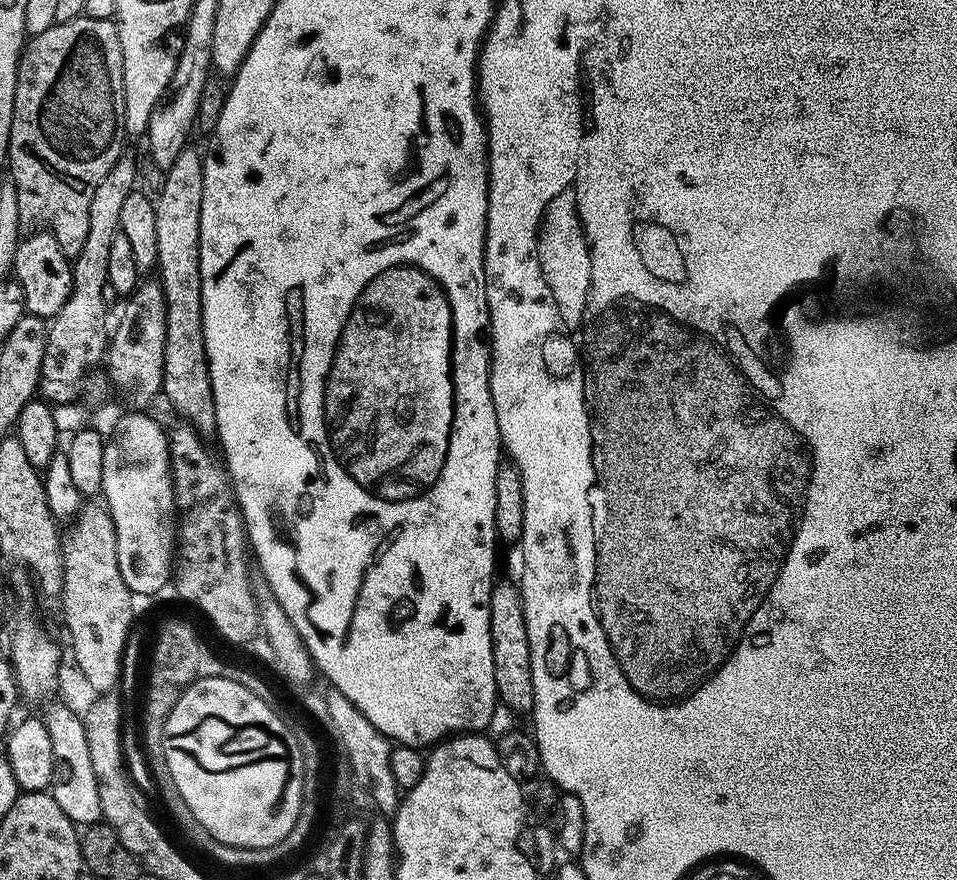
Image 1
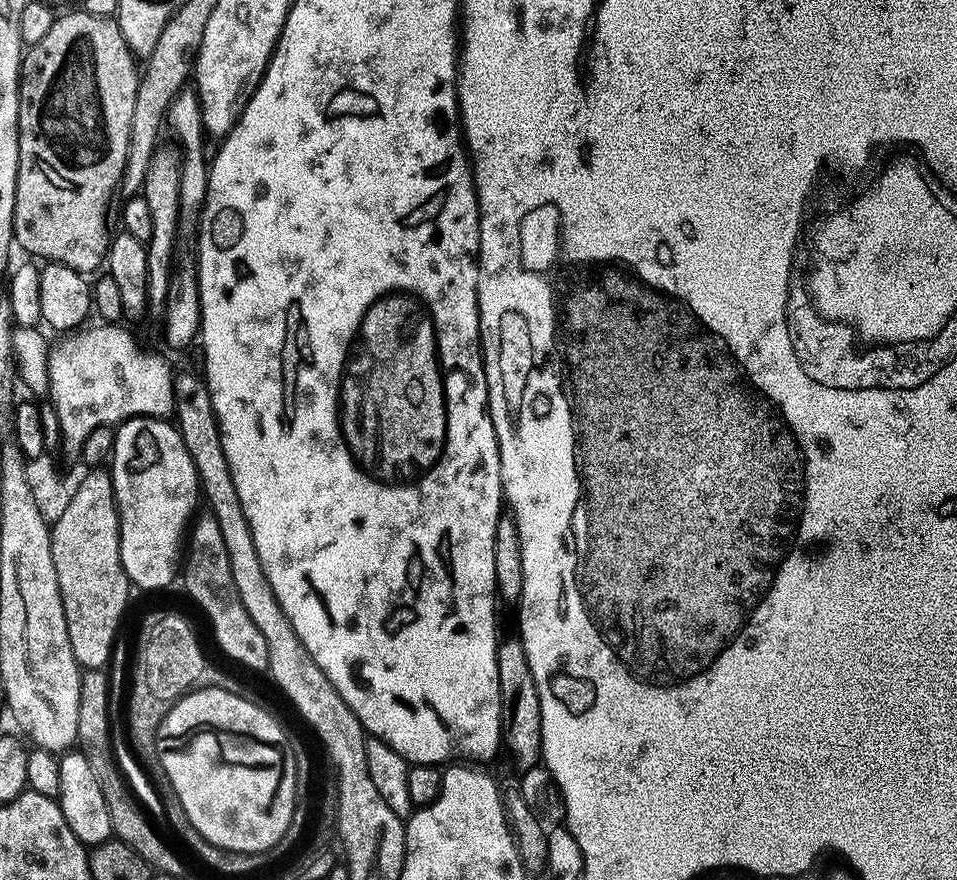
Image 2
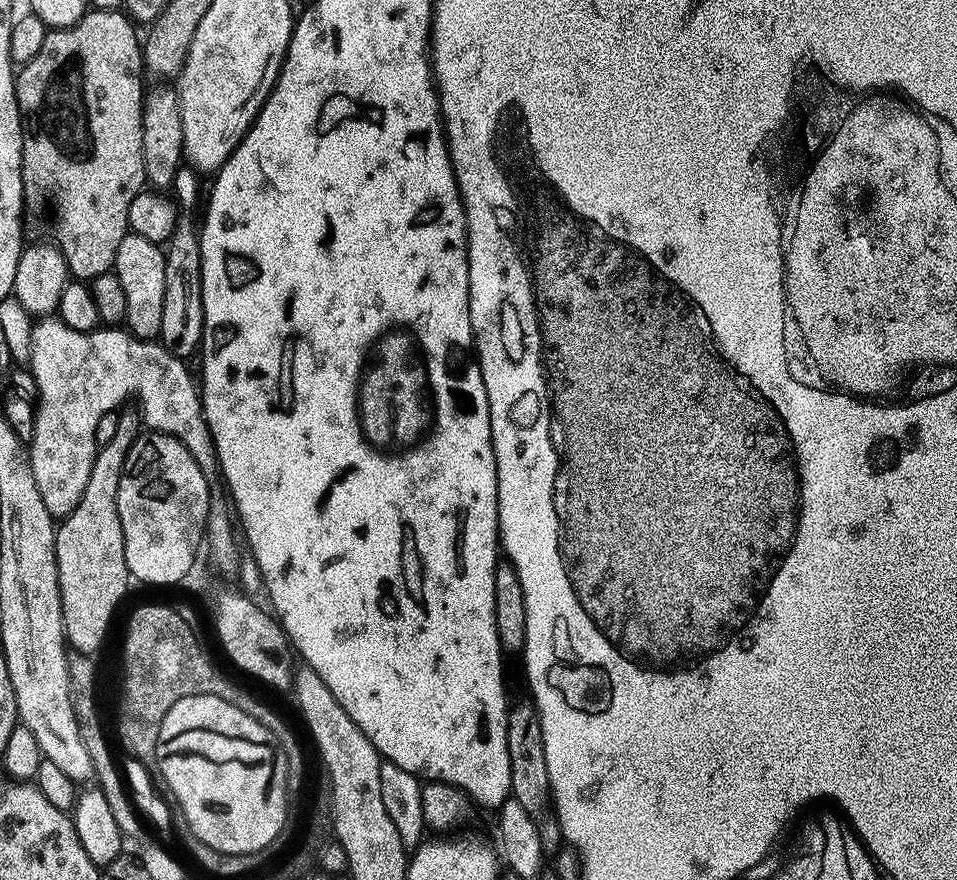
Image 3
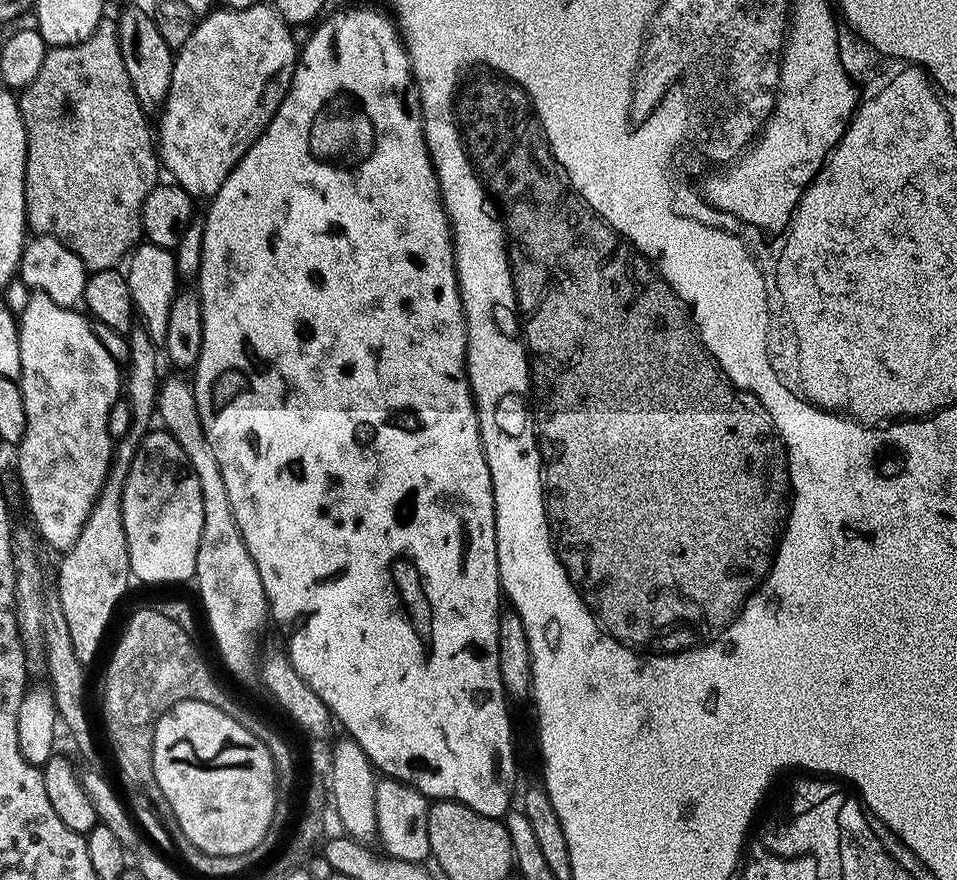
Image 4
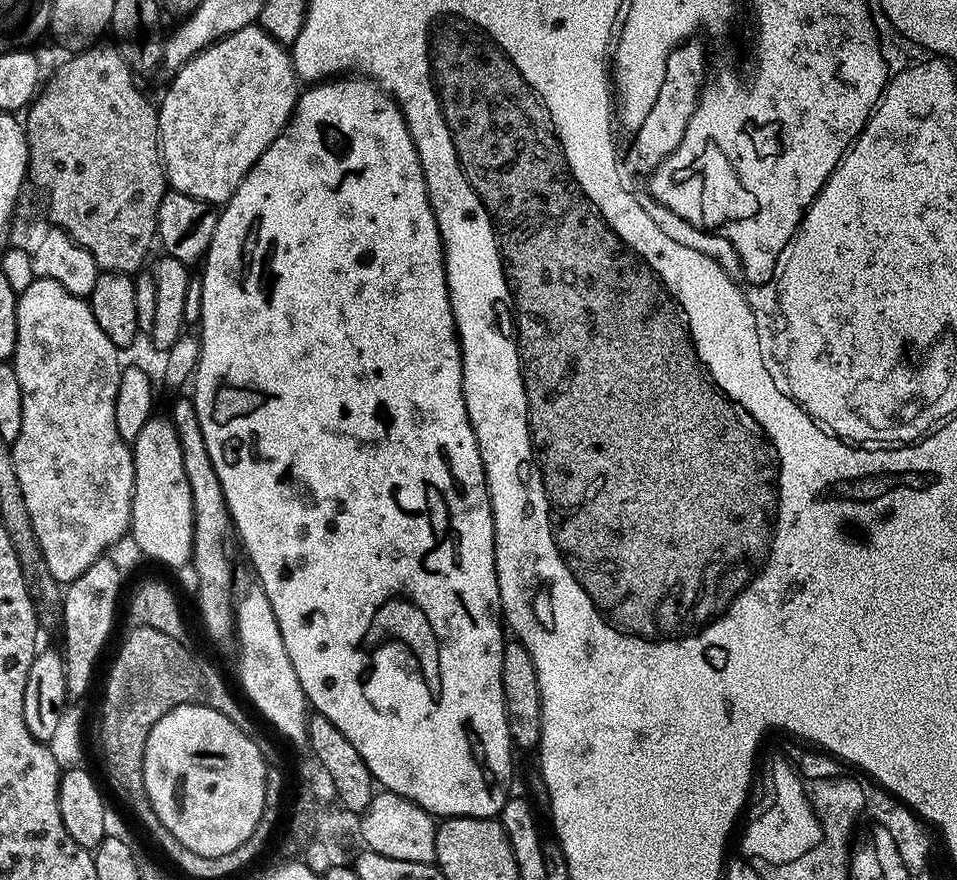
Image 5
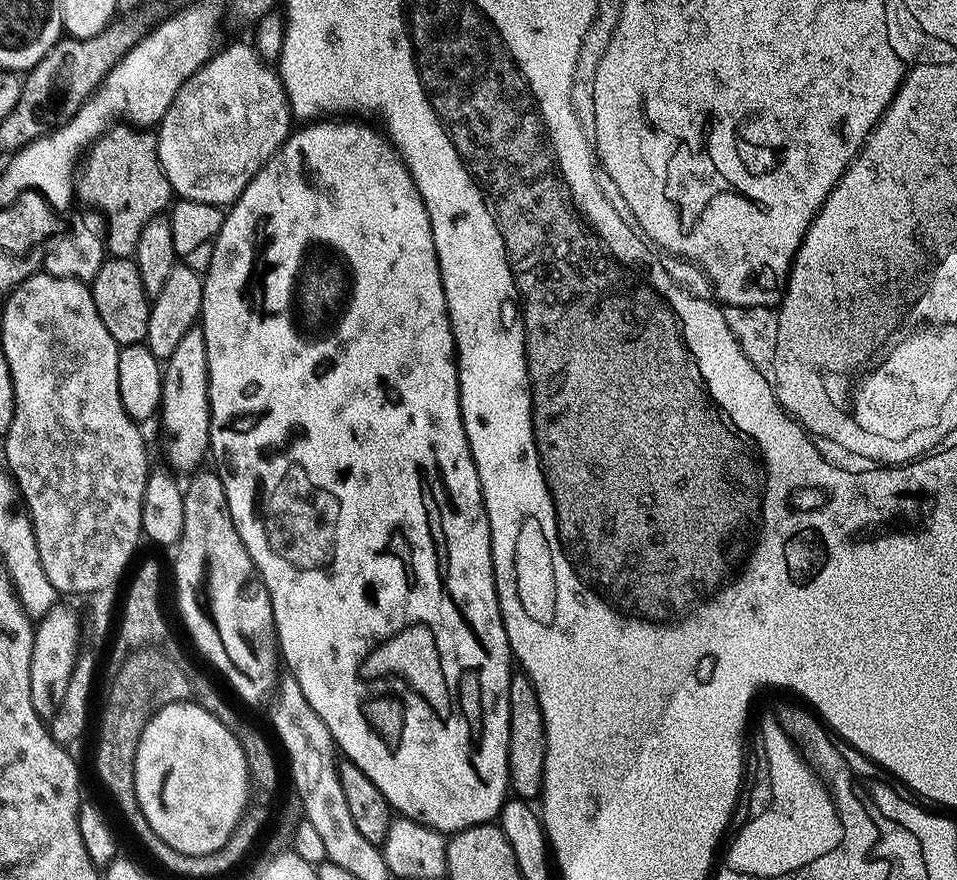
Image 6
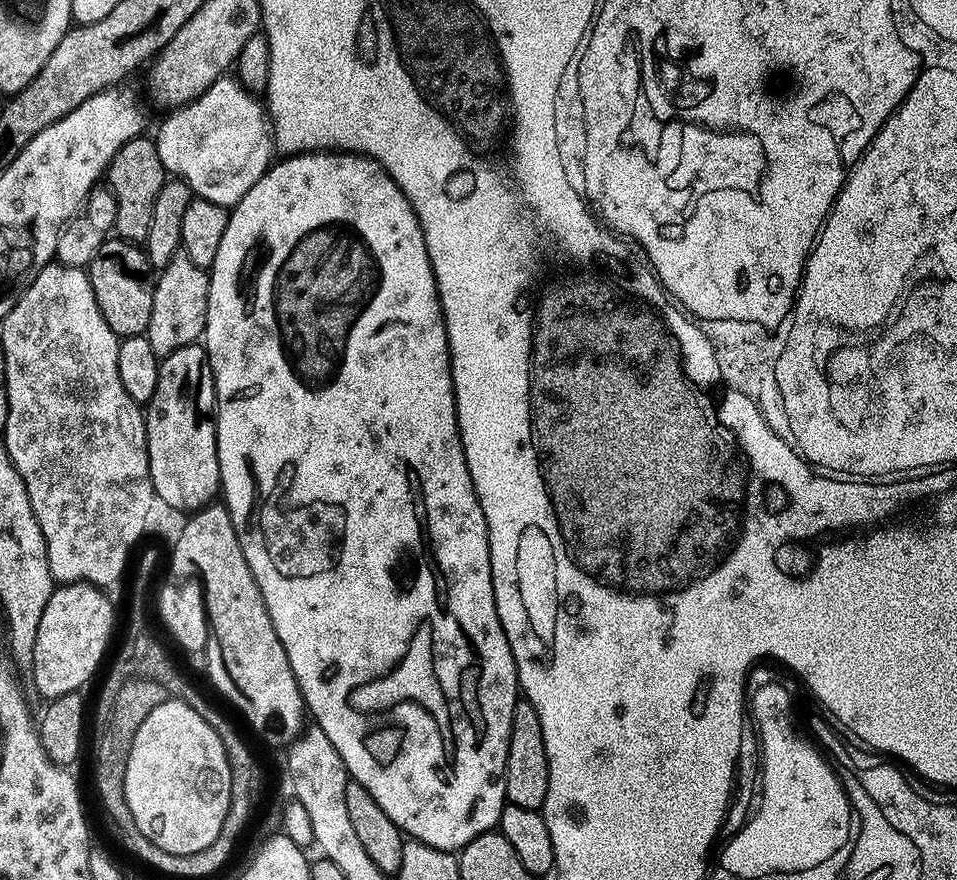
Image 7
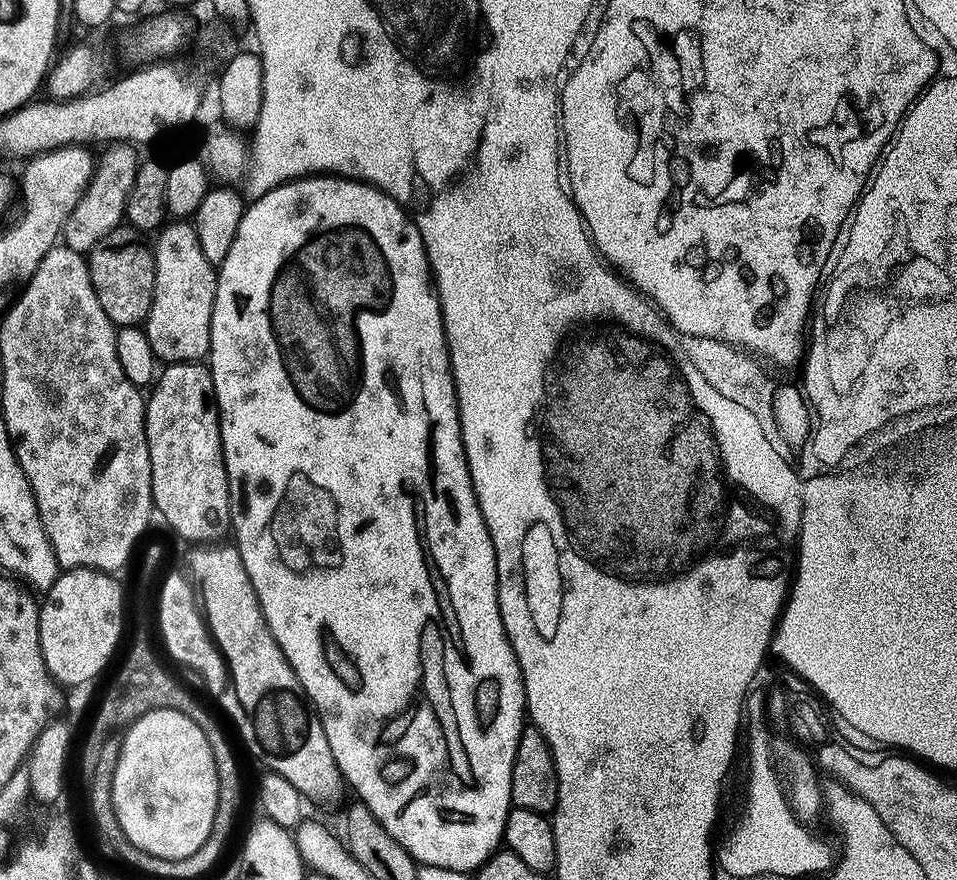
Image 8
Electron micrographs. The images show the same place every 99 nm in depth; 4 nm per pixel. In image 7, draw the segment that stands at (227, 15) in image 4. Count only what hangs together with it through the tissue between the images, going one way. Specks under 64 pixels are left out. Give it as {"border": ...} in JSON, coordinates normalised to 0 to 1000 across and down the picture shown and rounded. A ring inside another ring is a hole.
{"border":[[[235,84],[230,90],[216,100],[206,114],[200,115],[187,125],[181,126],[178,132],[173,133],[167,141],[167,147],[161,151],[163,161],[163,169],[165,170],[165,180],[169,180],[169,189],[172,197],[179,198],[181,201],[193,205],[201,214],[202,219],[210,227],[218,227],[225,232],[233,232],[235,234],[246,234],[253,224],[257,220],[257,216],[261,216],[261,211],[265,211],[265,207],[270,207],[270,202],[274,202],[274,198],[280,194],[282,188],[285,185],[286,176],[286,156],[284,152],[284,139],[278,126],[277,119],[272,118],[266,108],[260,105],[250,91],[243,89],[241,85]]]}

